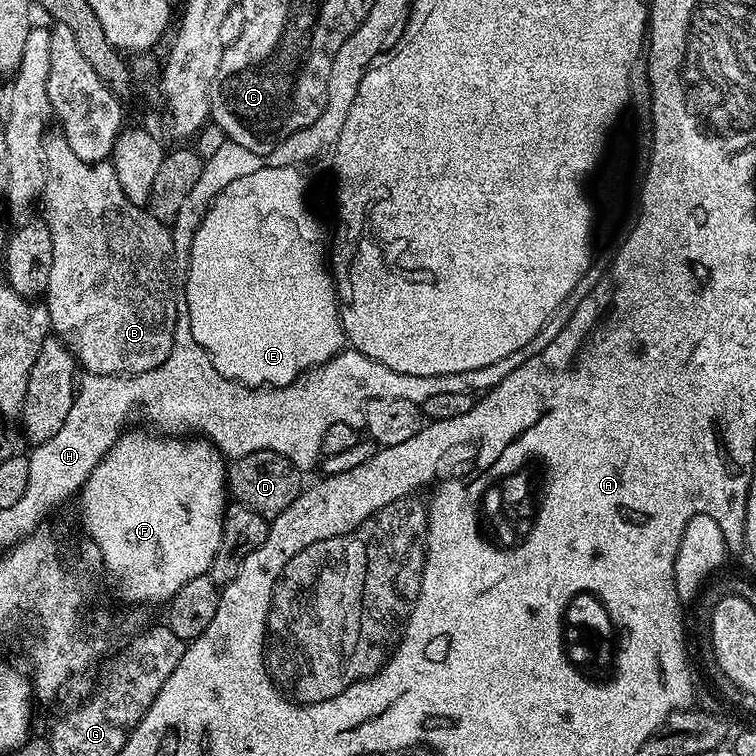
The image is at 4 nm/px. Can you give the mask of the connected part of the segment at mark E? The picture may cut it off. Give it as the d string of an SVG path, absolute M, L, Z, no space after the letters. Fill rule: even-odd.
M265 164L262 170L254 170L254 174L246 174L246 178L238 178L227 184L222 194L214 198L194 234L194 242L188 255L188 279L182 284L186 306L190 306L190 334L194 334L194 342L198 342L202 350L206 350L218 374L257 390L265 386L284 388L287 384L293 384L305 372L324 364L346 348L344 321L340 318L340 301L336 298L336 282L330 267L330 236L329 233L328 236L324 233L323 222L312 213L312 208L308 205L308 180L300 172L303 171L295 164L290 166Z

